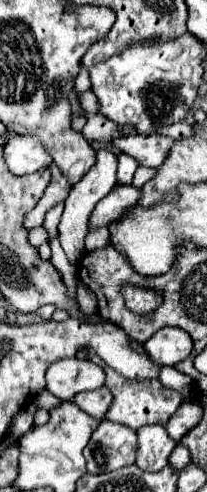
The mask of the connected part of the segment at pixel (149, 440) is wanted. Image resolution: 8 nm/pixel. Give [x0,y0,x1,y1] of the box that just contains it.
[136,425,176,471]

